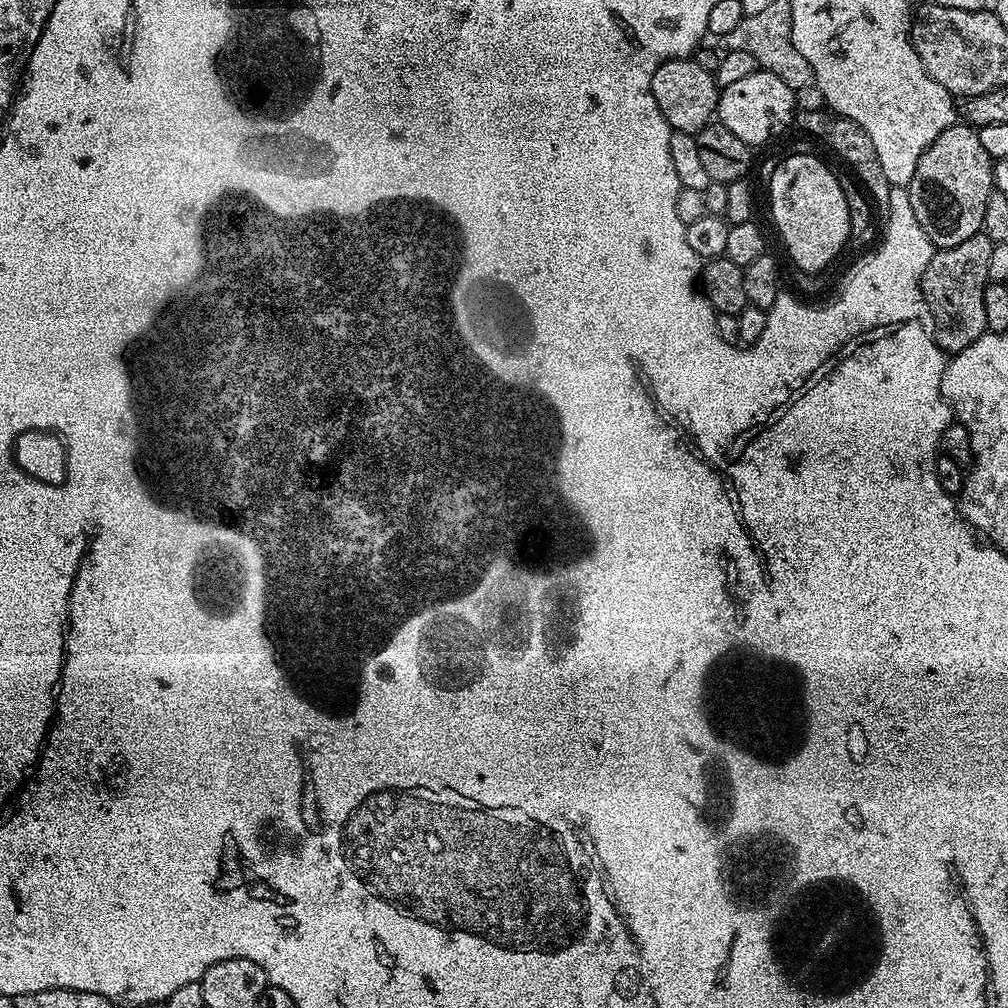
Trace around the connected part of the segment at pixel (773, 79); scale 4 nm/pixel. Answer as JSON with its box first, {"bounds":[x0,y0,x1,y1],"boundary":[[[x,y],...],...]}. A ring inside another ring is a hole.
{"bounds":[715,70,797,146],"boundary":[[[757,70],[739,82],[730,82],[730,86],[720,88],[720,100],[716,103],[715,119],[726,130],[731,130],[737,138],[742,138],[750,146],[764,144],[775,132],[784,132],[788,123],[793,123],[797,111],[796,93],[782,78],[772,72]]]}

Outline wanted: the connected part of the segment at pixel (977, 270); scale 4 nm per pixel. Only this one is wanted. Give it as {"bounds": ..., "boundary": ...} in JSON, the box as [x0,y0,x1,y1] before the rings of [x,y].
{"bounds":[920,232,994,353],"boundary":[[[979,232],[958,246],[937,249],[920,278],[924,300],[930,305],[933,336],[945,353],[960,352],[987,332],[985,286],[990,282],[988,268],[993,248],[994,242]]]}

